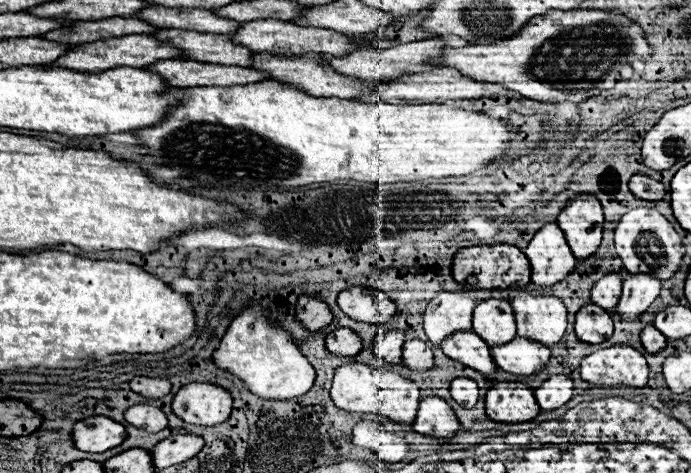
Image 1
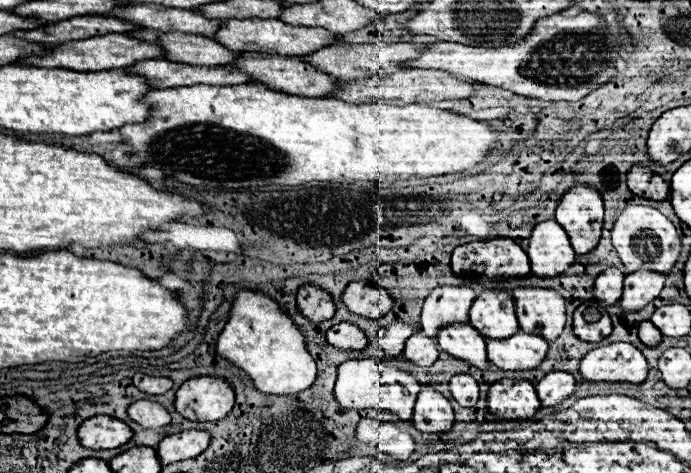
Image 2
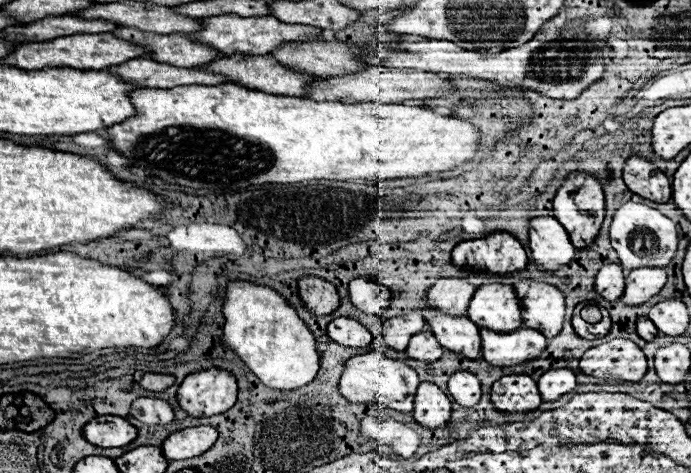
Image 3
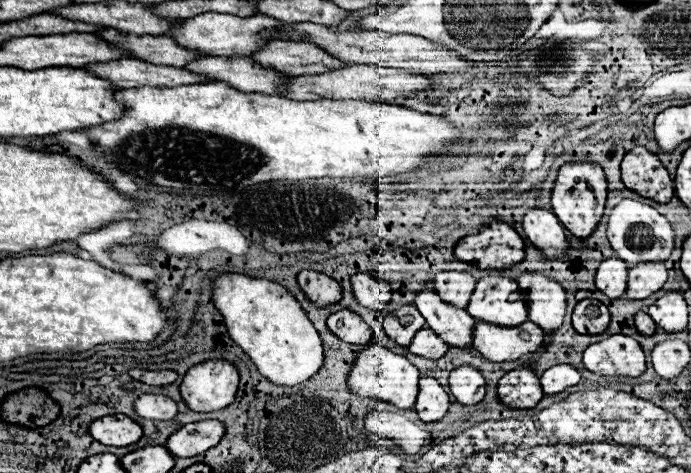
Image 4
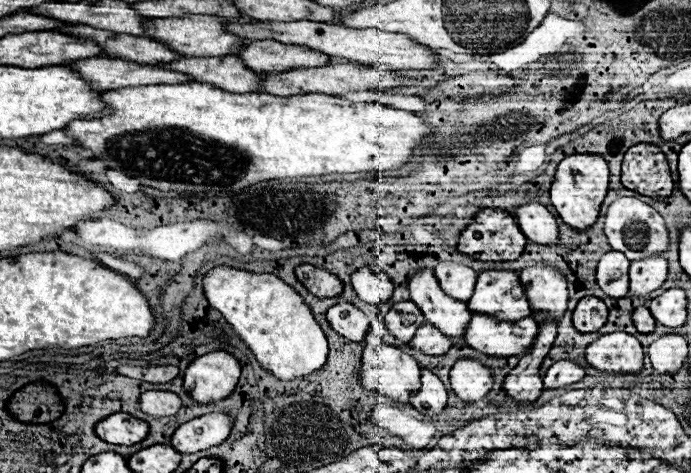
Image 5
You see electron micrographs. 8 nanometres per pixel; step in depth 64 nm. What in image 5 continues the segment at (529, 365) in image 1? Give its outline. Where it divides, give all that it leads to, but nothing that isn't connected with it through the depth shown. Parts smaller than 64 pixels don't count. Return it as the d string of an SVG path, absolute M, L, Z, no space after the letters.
M472 312L464 332L464 342L490 356L516 356L532 346L536 332L538 324L532 316L504 322L488 314Z

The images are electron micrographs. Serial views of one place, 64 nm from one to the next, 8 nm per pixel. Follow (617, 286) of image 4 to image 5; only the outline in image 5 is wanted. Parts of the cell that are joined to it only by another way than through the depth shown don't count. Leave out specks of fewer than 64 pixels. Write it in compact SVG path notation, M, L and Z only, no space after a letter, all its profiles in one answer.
M610 250L600 258L596 280L610 298L624 298L628 294L628 264L630 260L618 250Z

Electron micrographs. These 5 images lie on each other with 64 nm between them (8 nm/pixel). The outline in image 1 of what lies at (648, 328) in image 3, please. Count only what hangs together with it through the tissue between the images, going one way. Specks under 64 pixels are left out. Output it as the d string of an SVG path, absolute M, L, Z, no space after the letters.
M646 326L644 330L642 330L642 334L640 334L640 338L642 338L642 344L644 344L644 348L648 350L648 352L660 352L662 348L666 348L666 338L654 328L654 326Z

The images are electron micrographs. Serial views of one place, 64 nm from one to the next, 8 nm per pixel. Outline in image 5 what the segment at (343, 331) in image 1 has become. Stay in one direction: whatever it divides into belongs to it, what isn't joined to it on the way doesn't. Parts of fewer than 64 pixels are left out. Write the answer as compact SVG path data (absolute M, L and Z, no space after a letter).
M340 302L340 304L334 304L328 312L328 322L330 326L340 332L340 336L352 340L352 342L362 342L364 336L368 334L368 318L366 314L356 308L354 304L350 302Z

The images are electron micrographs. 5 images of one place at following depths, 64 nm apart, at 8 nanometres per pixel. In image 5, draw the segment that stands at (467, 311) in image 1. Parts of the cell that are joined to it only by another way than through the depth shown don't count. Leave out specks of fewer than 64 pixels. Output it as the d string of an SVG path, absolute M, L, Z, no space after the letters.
M442 260L434 268L436 278L440 280L440 286L444 292L450 296L456 296L456 300L468 302L472 292L474 292L474 282L476 282L476 272L460 262L452 260Z

